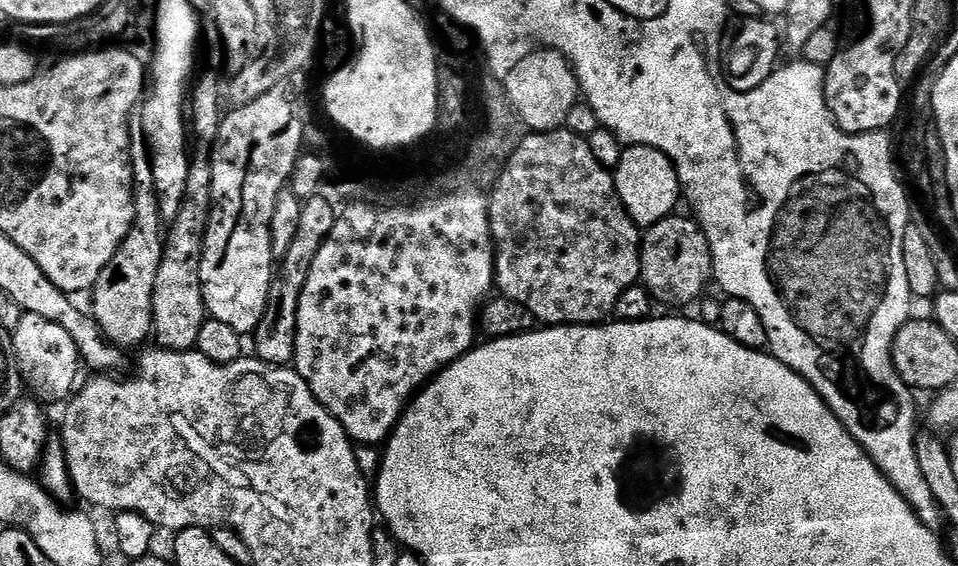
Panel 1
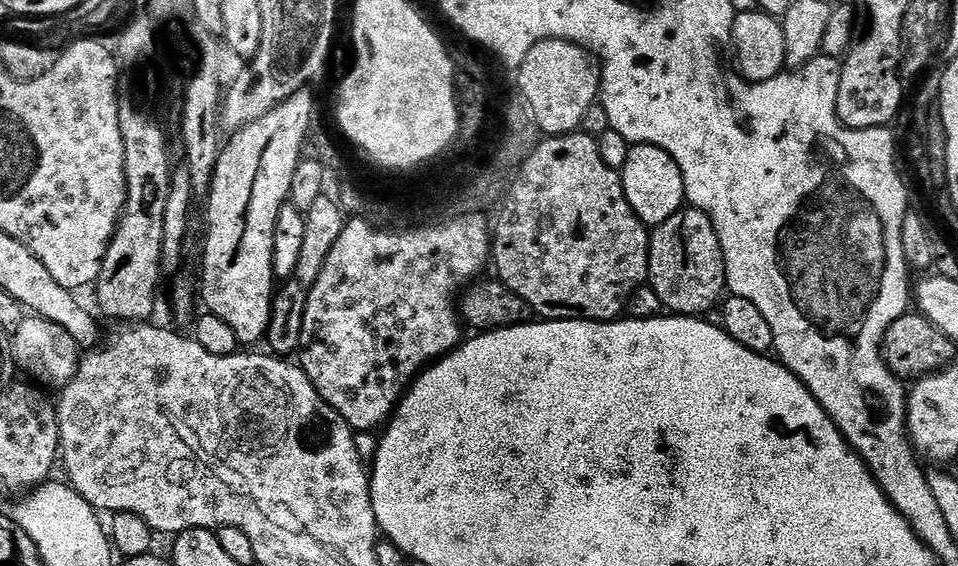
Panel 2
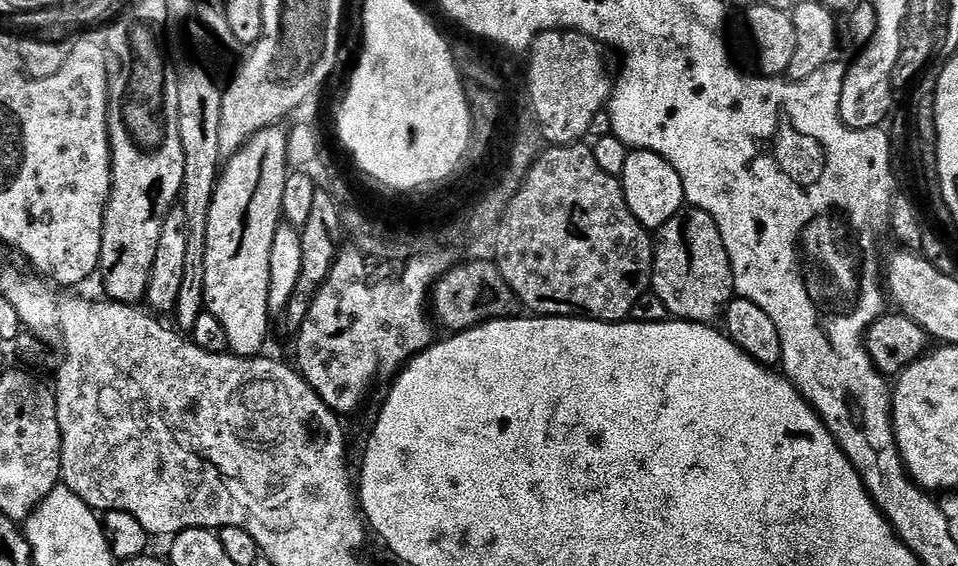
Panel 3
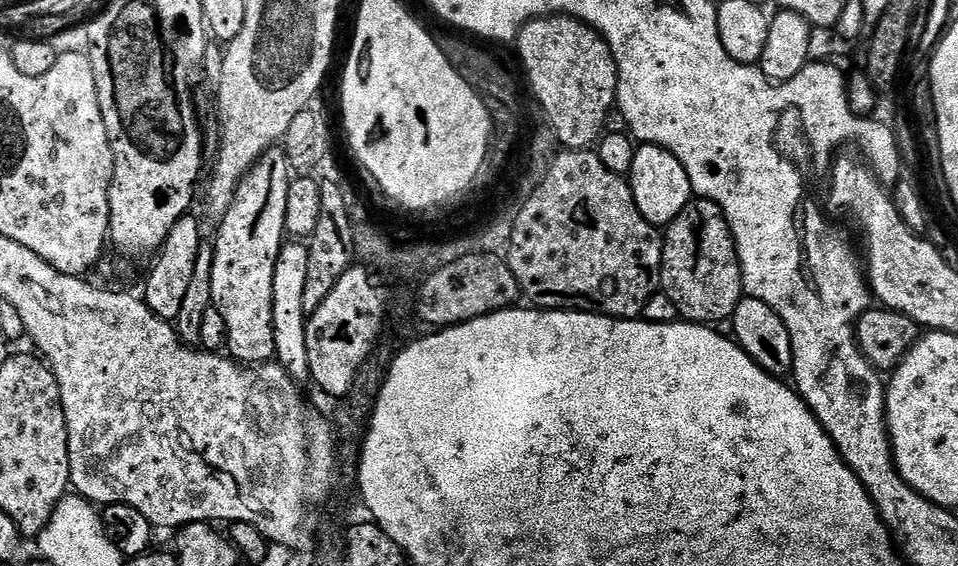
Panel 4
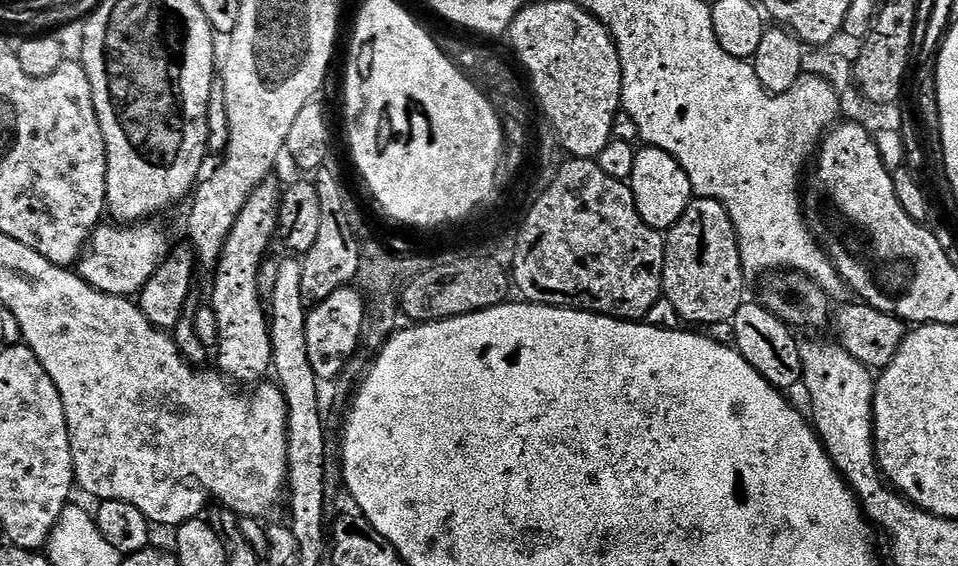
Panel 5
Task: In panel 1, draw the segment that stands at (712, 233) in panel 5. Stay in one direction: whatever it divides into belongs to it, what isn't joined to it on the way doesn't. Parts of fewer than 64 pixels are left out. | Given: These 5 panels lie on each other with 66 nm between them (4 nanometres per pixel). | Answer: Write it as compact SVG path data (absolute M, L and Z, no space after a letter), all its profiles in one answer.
M673 214L653 224L640 242L640 280L653 301L664 304L692 304L713 279L710 242L691 215Z

